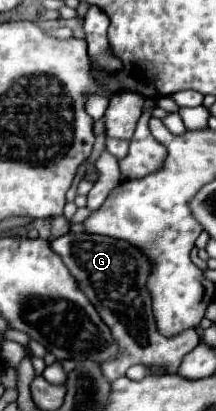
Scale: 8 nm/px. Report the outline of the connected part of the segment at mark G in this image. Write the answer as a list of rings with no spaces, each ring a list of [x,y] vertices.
[[[71,231],[53,239],[51,249],[63,259],[65,267],[73,273],[79,289],[83,289],[87,299],[95,305],[97,313],[111,329],[119,345],[119,357],[101,365],[101,371],[109,381],[123,377],[125,371],[137,363],[145,367],[165,367],[169,373],[177,373],[183,357],[199,345],[199,335],[195,333],[195,329],[187,329],[177,337],[169,339],[157,331],[151,313],[151,295],[145,287],[151,265],[141,251],[137,251],[125,241]]]

